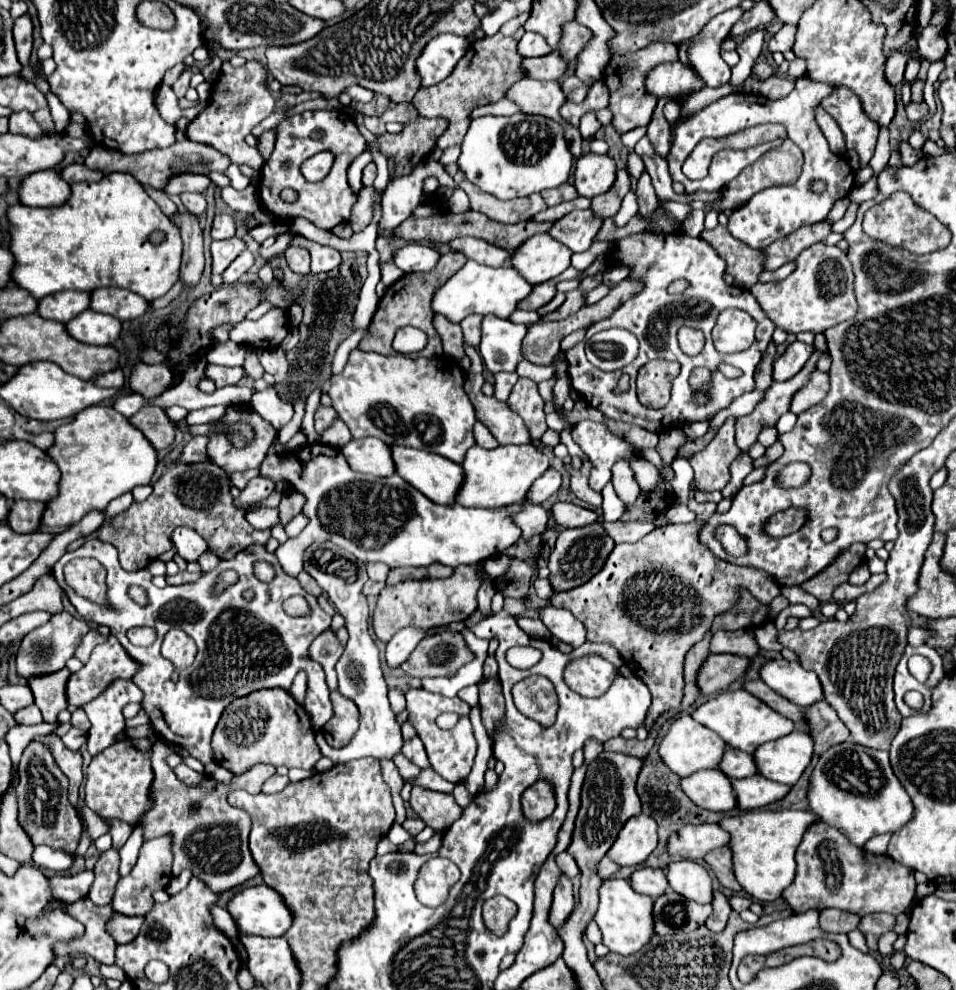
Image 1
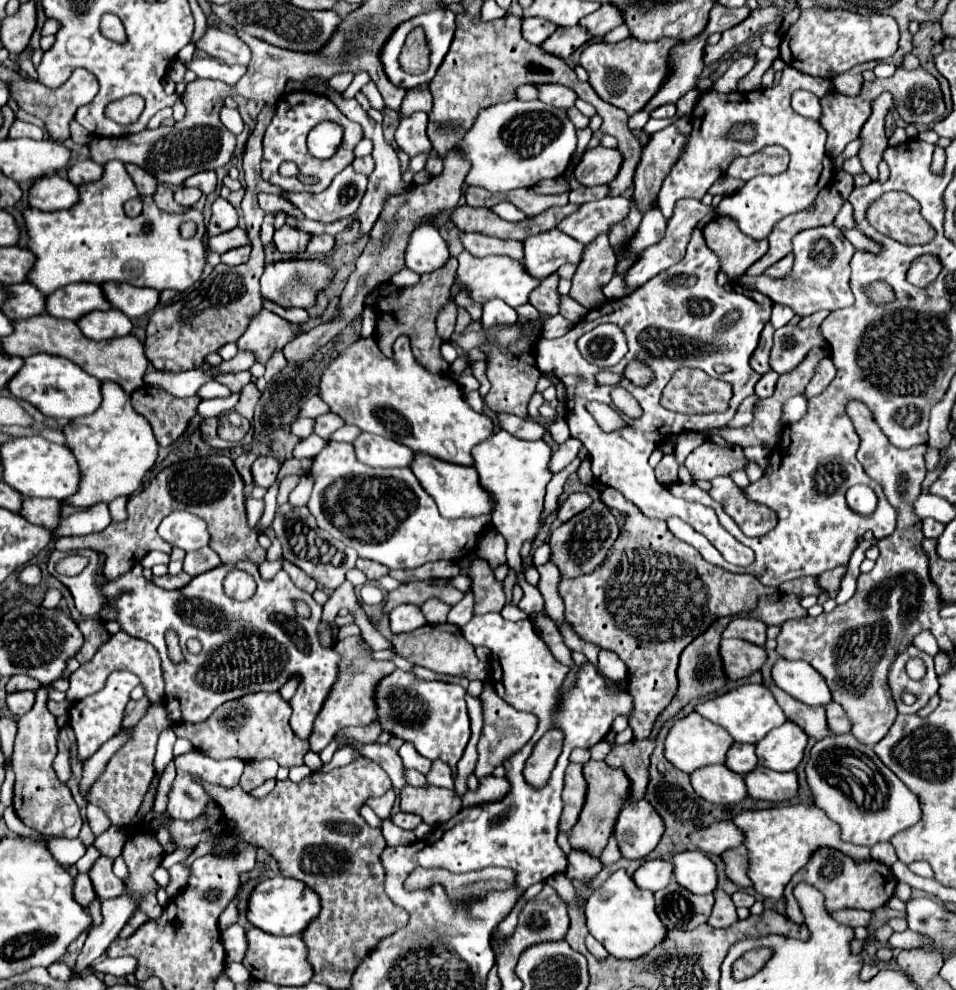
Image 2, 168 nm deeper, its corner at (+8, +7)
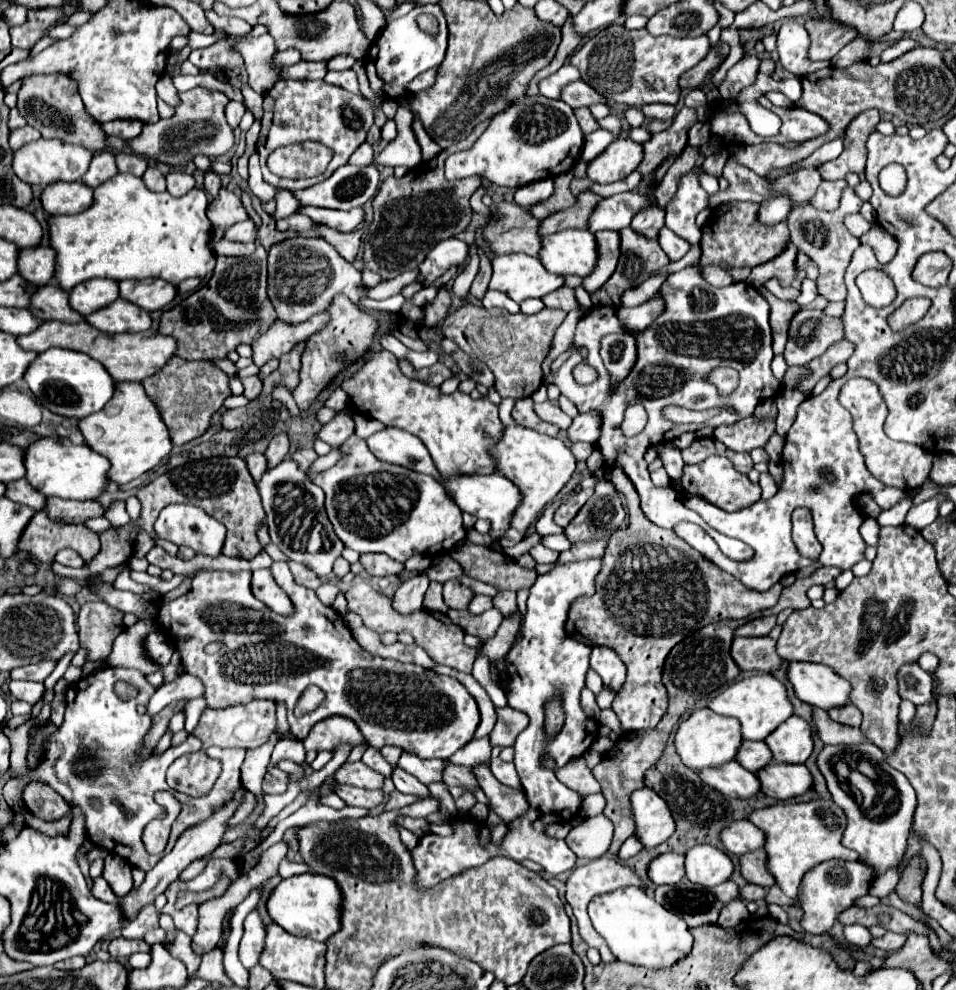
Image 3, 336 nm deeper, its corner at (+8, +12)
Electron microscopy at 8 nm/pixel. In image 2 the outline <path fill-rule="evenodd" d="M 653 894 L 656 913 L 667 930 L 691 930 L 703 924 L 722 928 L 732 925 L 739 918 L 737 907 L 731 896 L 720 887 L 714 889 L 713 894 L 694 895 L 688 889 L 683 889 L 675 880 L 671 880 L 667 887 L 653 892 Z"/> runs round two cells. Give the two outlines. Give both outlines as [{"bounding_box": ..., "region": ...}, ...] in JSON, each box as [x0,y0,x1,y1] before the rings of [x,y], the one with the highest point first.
[{"bounding_box":[653,880,714,930],"region":[[[675,880],[653,892],[655,910],[667,930],[691,930],[707,924],[714,906],[714,895],[694,895]]]},{"bounding_box":[707,887,738,928],"region":[[[717,887],[714,889],[714,906],[708,917],[707,925],[715,928],[730,926],[738,920],[737,907],[728,893]]]}]

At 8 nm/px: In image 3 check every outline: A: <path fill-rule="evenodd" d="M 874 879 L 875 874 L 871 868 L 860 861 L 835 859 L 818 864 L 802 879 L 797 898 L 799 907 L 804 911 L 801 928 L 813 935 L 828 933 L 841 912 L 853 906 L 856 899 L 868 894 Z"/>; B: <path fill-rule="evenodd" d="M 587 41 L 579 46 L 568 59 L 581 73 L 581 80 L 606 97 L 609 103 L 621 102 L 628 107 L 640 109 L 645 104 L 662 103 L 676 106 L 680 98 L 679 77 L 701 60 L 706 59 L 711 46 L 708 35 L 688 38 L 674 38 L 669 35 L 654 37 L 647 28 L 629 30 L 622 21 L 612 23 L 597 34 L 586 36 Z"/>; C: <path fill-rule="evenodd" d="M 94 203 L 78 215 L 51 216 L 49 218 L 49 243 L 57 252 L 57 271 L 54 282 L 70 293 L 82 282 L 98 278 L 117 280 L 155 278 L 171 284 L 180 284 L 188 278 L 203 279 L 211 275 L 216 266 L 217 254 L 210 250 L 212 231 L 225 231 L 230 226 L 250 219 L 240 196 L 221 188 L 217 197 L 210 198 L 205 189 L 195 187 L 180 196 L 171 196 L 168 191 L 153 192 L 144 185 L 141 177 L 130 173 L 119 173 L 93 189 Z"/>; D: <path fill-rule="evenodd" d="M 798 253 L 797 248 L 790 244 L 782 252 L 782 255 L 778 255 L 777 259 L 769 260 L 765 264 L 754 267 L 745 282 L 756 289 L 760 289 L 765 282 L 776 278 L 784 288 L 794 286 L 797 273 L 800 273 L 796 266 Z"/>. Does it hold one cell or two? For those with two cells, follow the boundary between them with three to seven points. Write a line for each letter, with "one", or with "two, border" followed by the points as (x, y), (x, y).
A: one
B: one
C: two, border (210, 198), (206, 215), (213, 228)
D: one

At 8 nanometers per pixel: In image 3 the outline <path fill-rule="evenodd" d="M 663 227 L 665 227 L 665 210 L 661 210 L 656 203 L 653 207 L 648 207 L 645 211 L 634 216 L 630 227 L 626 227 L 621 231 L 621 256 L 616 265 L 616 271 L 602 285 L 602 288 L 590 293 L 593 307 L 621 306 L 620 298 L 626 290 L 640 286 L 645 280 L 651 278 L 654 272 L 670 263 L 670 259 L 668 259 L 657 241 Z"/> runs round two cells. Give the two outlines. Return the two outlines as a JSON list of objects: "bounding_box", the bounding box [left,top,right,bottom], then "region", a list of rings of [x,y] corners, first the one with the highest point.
[{"bounding_box":[629,203,665,241],"region":[[[655,203],[653,207],[648,207],[634,216],[629,228],[647,239],[657,241],[663,227],[665,227],[665,210],[661,210]]]},{"bounding_box":[590,227,670,307],"region":[[[626,227],[621,231],[621,256],[616,265],[616,271],[612,273],[610,279],[602,285],[596,292],[590,293],[593,307],[619,307],[620,298],[626,290],[640,286],[645,280],[651,278],[652,274],[670,263],[670,259],[662,250],[660,243],[656,240],[647,239],[634,232],[632,228]]]}]

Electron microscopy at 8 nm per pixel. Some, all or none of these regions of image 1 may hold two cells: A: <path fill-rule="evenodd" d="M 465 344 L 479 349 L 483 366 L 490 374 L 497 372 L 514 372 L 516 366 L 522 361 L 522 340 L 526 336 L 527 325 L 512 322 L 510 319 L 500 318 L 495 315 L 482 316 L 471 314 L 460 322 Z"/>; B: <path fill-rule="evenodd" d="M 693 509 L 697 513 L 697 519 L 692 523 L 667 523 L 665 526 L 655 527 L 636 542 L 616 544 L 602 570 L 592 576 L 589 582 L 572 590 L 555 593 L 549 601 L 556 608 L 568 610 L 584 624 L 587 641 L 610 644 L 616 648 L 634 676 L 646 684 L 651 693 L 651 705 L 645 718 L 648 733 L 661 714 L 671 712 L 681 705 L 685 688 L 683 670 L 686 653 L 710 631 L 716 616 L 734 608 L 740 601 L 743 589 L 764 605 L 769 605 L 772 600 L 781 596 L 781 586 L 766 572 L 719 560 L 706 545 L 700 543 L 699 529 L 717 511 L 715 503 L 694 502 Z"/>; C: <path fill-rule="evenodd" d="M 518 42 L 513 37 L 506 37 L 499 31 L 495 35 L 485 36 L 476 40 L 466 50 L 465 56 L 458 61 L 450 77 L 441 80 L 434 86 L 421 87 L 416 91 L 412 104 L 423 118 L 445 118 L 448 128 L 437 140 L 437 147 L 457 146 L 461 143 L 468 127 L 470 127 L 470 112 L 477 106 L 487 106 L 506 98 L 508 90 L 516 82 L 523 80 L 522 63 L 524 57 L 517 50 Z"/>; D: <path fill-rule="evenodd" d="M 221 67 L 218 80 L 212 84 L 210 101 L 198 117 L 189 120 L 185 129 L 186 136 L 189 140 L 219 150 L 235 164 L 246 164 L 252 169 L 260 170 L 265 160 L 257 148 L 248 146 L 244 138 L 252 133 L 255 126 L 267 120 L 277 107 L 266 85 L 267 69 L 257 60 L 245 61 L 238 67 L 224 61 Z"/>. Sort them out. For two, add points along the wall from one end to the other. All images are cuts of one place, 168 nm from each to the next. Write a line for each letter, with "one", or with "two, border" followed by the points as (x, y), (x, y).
A: two, border (483, 317), (480, 324), (478, 348)
B: one
C: one
D: one

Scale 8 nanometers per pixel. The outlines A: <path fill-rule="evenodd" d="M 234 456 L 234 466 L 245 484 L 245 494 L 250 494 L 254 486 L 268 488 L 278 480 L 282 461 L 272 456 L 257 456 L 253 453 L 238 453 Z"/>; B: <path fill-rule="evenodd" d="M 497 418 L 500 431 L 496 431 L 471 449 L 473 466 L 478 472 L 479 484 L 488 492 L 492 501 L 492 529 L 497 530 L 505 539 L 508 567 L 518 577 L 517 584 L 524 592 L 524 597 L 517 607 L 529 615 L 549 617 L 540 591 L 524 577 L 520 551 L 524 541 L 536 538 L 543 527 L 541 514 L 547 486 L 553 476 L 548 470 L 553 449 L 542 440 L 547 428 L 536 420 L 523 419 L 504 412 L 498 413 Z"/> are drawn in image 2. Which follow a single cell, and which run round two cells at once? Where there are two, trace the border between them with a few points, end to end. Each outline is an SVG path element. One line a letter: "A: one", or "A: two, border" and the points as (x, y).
A: two, border (257, 456), (249, 468), (254, 485)
B: two, border (500, 430), (506, 430), (522, 439), (541, 439)

